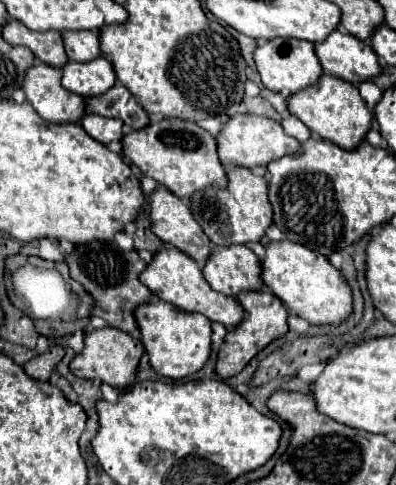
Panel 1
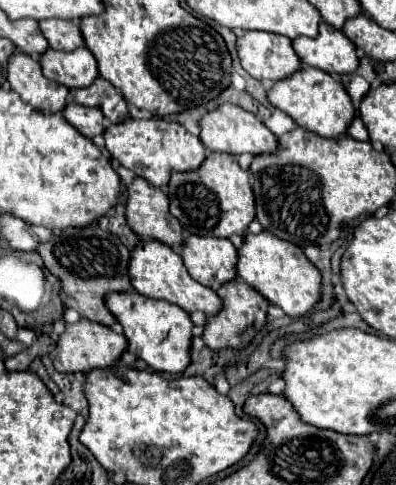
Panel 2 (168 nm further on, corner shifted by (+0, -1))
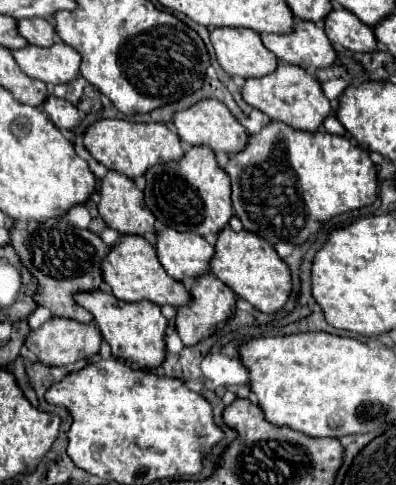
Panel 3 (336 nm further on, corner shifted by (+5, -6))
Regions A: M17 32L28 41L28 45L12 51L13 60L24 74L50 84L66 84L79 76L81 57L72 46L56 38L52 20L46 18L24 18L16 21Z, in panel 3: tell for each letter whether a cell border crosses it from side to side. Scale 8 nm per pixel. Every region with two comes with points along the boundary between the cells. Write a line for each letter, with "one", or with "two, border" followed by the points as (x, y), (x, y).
A: two, border (56, 38), (45, 47), (29, 44)

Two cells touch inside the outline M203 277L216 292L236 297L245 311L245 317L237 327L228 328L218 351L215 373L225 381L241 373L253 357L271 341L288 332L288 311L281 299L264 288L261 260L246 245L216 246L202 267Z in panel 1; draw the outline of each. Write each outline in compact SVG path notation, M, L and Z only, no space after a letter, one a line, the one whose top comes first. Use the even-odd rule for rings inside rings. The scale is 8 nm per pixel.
M243 244L214 247L202 271L209 286L226 296L264 288L261 260Z
M262 288L256 291L243 291L237 294L236 300L239 301L246 315L241 322L238 322L237 327L227 329L225 339L219 348L215 373L222 381L241 373L258 352L266 348L271 341L279 339L281 335L288 332L289 313L281 299L274 296L270 290Z

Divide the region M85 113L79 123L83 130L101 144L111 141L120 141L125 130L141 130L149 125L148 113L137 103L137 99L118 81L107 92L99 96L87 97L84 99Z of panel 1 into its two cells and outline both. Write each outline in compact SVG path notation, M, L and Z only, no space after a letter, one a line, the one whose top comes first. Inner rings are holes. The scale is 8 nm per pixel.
M118 81L107 92L84 99L85 113L118 119L127 130L141 130L149 125L148 113Z
M84 113L79 123L91 138L104 145L111 141L120 141L126 130L118 119L91 113Z

